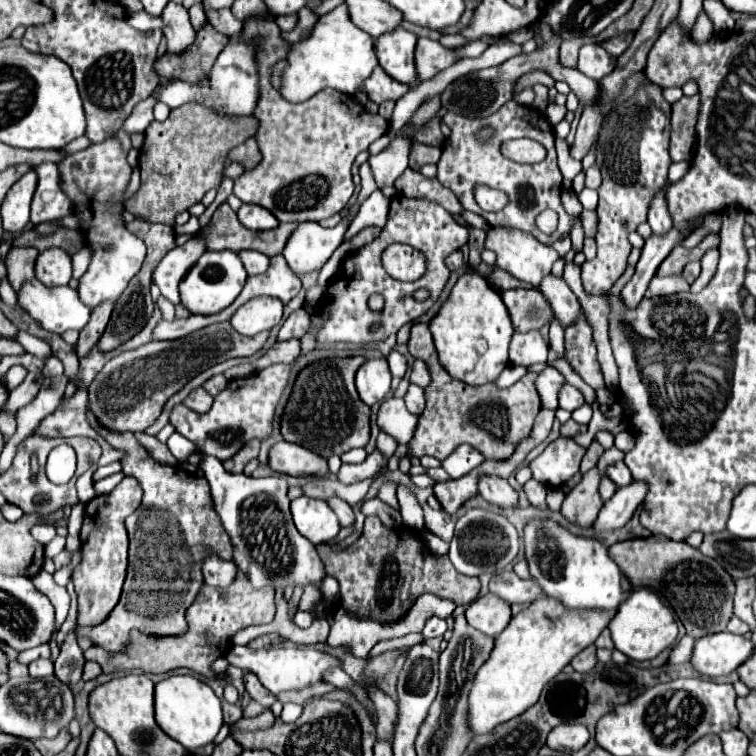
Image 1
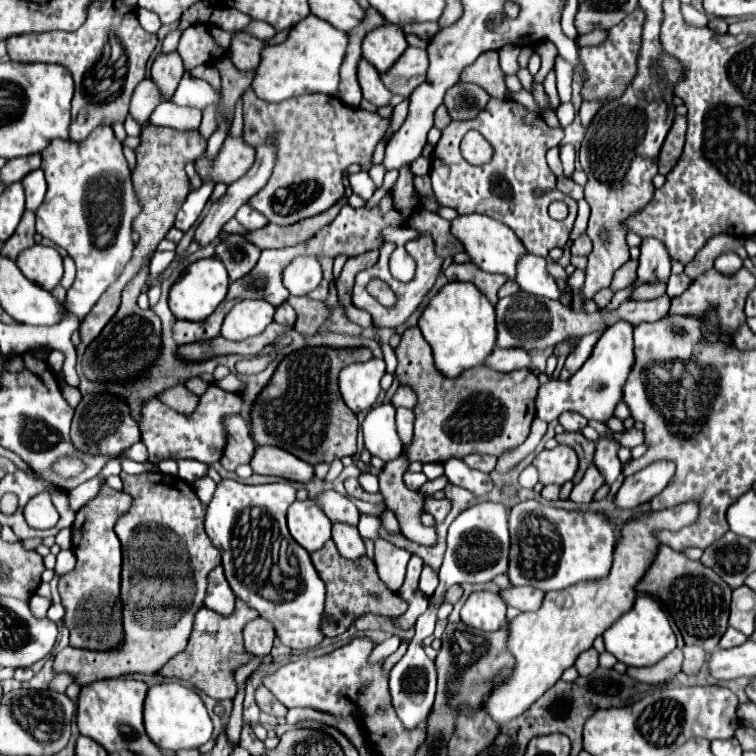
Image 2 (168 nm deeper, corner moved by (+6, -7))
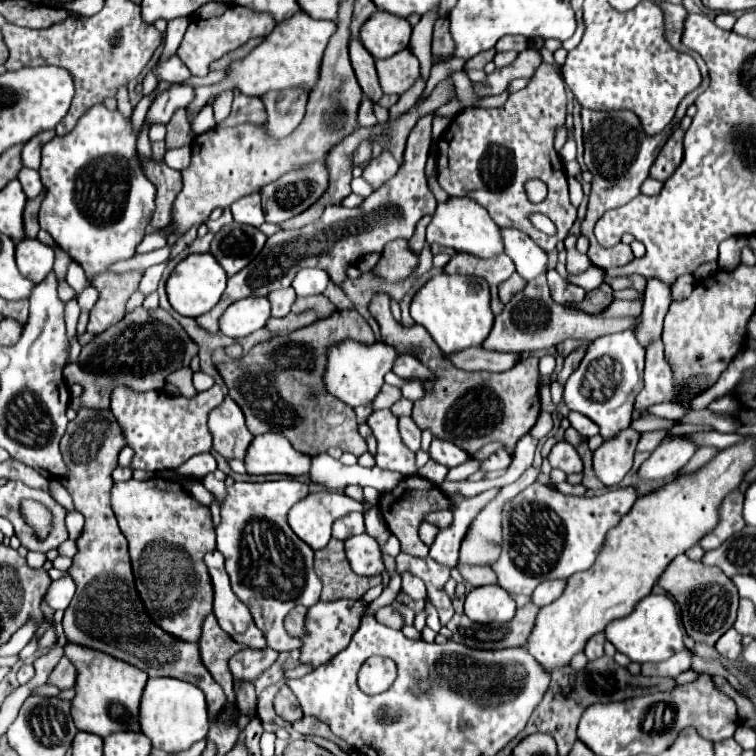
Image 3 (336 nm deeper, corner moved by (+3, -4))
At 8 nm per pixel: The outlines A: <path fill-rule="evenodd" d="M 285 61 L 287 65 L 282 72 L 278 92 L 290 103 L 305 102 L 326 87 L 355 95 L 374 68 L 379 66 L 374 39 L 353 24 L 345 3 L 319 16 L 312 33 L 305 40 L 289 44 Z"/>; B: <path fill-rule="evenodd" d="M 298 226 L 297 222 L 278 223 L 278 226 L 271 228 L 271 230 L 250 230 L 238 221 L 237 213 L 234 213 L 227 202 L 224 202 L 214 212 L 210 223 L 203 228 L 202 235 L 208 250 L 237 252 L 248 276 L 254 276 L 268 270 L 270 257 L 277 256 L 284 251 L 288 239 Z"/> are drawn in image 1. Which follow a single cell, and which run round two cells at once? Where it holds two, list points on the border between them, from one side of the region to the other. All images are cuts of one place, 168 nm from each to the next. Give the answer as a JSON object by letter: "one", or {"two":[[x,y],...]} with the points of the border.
{"A":"one","B":{"two":[[237,252],[240,249],[256,249],[269,257]]}}

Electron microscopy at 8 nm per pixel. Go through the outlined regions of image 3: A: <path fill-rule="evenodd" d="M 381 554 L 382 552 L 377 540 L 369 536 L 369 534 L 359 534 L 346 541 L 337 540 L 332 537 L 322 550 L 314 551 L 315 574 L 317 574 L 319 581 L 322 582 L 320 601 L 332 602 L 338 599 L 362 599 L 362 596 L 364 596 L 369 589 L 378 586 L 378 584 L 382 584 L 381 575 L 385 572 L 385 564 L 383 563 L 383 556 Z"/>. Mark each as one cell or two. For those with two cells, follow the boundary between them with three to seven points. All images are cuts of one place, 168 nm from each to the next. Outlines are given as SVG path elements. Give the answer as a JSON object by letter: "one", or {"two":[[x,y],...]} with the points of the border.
{"A":{"two":[[344,541],[345,557],[349,566],[356,573],[367,576],[380,575]]}}

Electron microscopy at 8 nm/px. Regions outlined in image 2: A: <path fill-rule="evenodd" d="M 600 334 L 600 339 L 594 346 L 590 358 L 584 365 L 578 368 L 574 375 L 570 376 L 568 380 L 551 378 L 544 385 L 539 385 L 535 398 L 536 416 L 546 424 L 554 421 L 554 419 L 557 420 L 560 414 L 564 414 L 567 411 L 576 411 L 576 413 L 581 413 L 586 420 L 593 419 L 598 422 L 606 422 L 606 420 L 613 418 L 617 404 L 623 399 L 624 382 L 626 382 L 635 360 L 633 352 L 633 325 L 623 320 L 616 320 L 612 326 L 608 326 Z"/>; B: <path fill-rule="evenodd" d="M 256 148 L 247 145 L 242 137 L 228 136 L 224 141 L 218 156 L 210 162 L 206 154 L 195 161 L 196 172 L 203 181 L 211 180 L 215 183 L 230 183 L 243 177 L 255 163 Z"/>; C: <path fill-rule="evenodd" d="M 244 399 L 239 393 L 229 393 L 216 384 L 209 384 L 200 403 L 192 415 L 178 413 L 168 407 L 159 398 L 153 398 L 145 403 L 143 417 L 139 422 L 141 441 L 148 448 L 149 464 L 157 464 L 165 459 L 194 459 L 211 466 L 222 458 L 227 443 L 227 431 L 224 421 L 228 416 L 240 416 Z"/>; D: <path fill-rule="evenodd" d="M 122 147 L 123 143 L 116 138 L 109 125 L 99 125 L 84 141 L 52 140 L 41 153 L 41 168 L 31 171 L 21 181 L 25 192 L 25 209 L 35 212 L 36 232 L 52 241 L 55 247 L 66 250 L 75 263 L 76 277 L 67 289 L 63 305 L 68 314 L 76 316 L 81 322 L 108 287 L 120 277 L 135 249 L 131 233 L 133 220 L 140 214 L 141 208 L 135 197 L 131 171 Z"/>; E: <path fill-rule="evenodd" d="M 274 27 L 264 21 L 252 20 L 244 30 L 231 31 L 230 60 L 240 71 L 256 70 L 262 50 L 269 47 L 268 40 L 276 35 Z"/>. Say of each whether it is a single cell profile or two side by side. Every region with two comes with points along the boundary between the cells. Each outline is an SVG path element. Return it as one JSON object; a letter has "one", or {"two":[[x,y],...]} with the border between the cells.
{"A":"one","B":"one","C":"one","D":{"two":[[41,167],[45,178],[46,191],[35,211]]},"E":{"two":[[242,30],[255,35],[267,40]]}}

